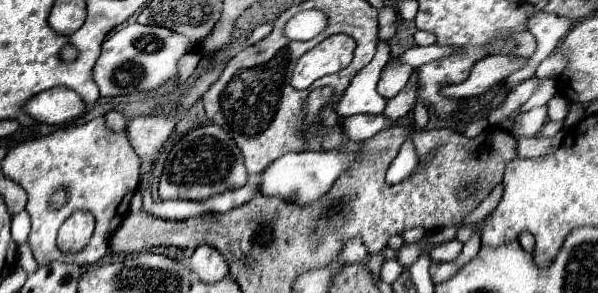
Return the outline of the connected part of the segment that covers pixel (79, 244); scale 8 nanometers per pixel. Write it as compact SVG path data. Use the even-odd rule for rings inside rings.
M75 212L59 230L59 248L63 252L79 252L87 246L91 238L91 214L89 212ZM65 232L67 232L67 246L65 246Z

